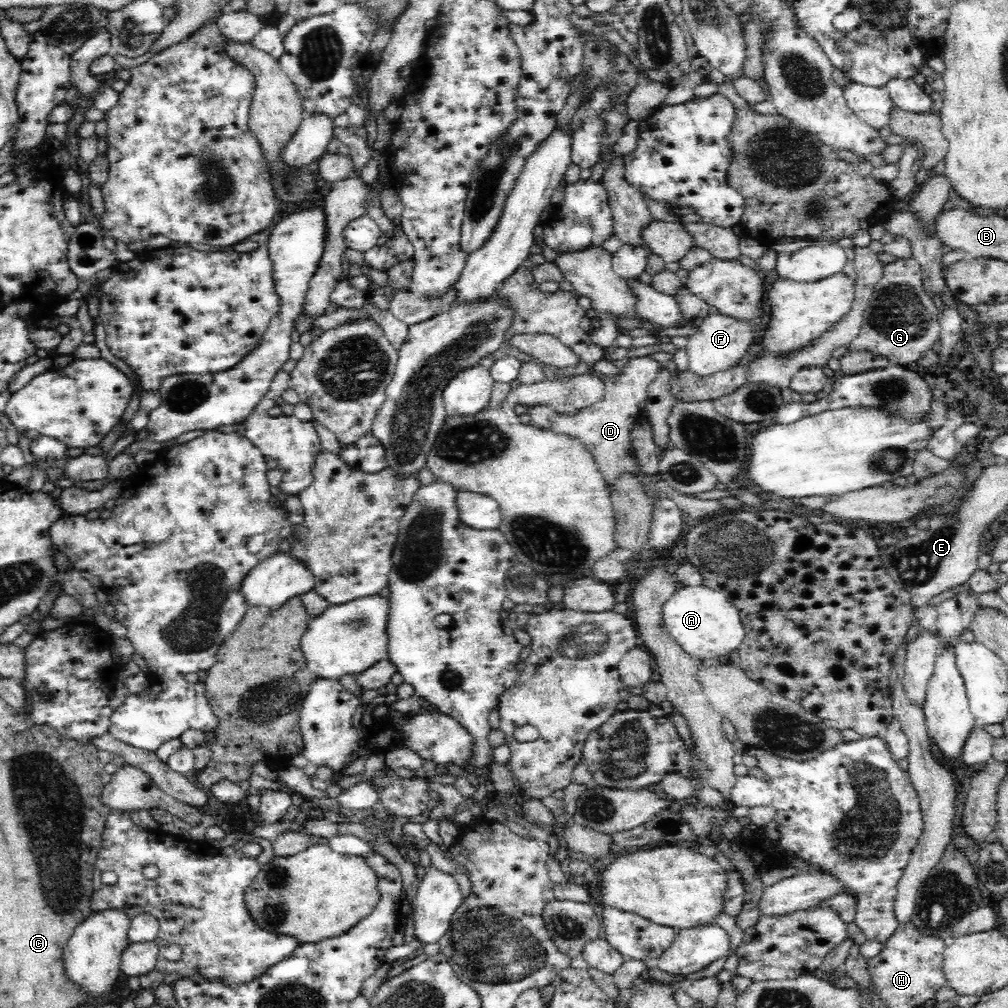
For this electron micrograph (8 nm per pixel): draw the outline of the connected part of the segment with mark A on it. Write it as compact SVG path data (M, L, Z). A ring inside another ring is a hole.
M684 586L663 604L663 619L675 642L695 660L721 658L725 660L730 652L738 650L745 637L744 625L738 607L729 601L728 595L706 586Z

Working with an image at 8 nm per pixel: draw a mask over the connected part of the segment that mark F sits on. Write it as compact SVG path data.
M712 311L704 318L696 333L688 337L685 350L688 356L688 368L699 376L709 376L724 372L738 364L752 344L752 330L756 328L752 320L740 320L740 317Z

